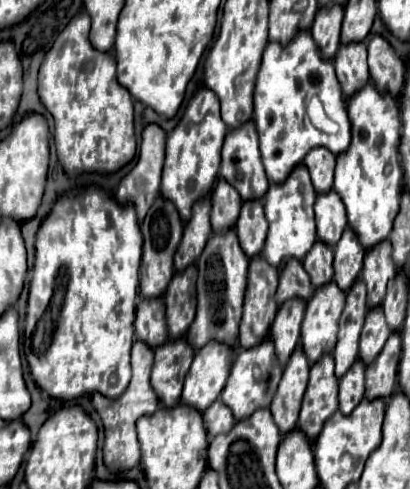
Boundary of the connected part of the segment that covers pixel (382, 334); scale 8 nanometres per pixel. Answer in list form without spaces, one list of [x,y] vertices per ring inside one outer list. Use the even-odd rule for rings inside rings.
[[[381,306],[375,310],[369,310],[363,332],[361,332],[361,340],[359,340],[361,362],[365,362],[369,366],[375,360],[375,356],[379,354],[379,350],[383,350],[389,336],[391,336],[391,328],[387,326],[387,322],[383,318]]]

